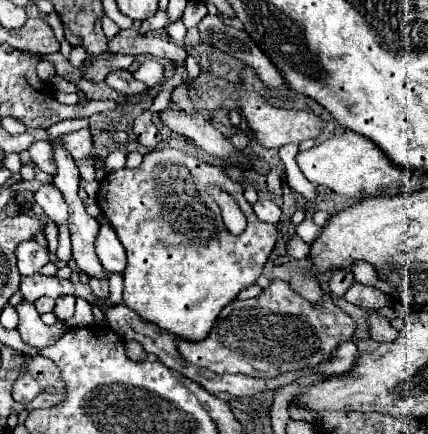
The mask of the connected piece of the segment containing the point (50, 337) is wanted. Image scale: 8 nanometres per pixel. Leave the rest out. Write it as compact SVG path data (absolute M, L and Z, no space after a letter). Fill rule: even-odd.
M22 302L16 308L20 322L18 322L18 332L22 336L22 340L34 348L44 348L56 342L56 338L60 338L66 332L64 322L56 322L52 326L46 326L40 320L40 314L36 312L34 304L30 302Z

